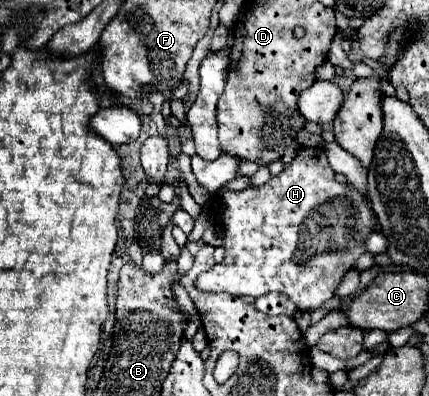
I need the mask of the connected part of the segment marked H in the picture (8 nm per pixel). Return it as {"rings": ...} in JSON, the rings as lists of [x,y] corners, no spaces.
{"rings":[[[299,148],[293,162],[263,186],[251,186],[239,192],[225,190],[215,194],[211,206],[213,226],[223,238],[223,260],[199,276],[197,286],[205,292],[231,292],[237,296],[263,296],[279,292],[291,298],[297,310],[313,312],[323,308],[335,296],[345,272],[365,254],[365,240],[375,230],[377,218],[369,200],[351,184],[339,184],[331,170],[325,150]]]}

